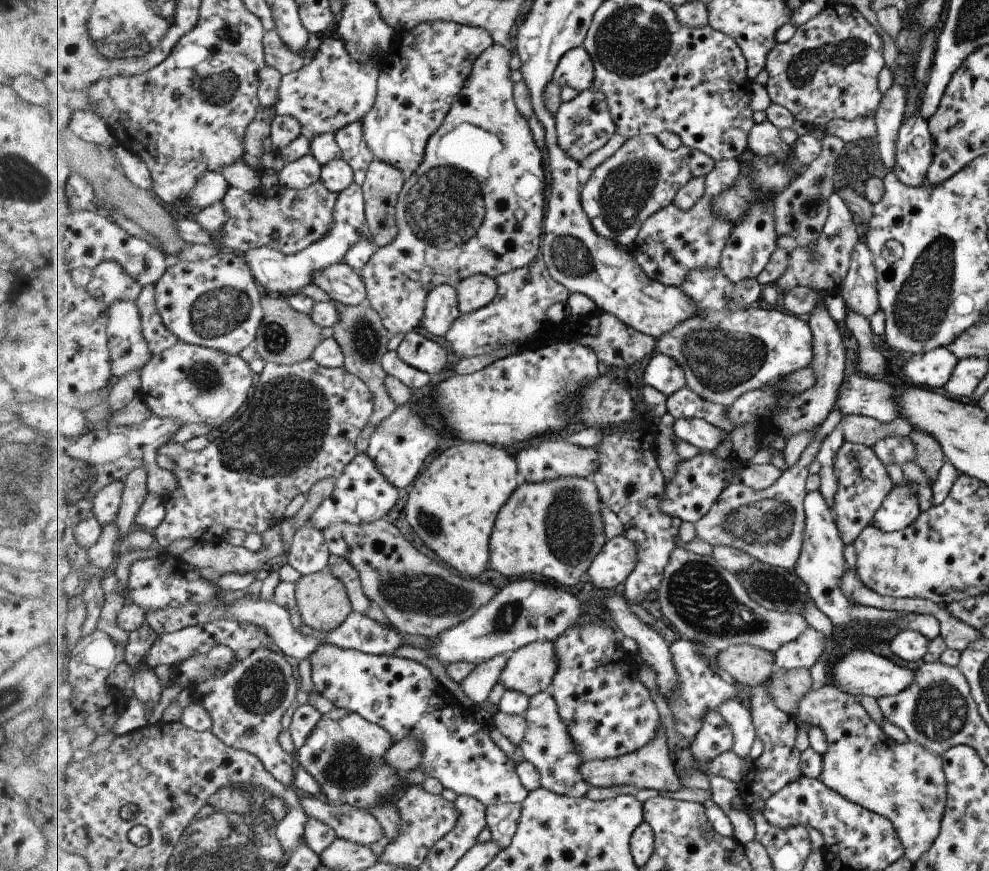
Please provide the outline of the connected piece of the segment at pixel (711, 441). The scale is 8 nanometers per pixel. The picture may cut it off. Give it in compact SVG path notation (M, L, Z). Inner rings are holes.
M680 418L674 421L674 434L677 438L690 442L701 451L713 451L723 438L724 430L702 418Z

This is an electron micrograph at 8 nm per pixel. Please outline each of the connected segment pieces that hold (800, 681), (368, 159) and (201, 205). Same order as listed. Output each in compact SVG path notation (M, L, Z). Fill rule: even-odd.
M806 668L777 670L769 681L769 688L776 705L788 715L795 716L798 702L813 688L811 670Z
M362 120L340 128L336 132L336 139L342 148L342 158L353 167L354 182L362 186L374 159L374 154L364 137Z
M207 171L199 177L197 186L190 192L186 200L187 208L196 213L206 209L222 201L229 189L231 189L230 183L221 171Z

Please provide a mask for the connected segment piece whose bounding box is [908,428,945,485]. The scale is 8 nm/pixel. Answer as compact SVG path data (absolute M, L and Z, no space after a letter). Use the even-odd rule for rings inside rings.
M911 428L908 439L914 444L914 457L911 461L921 468L929 484L933 484L938 470L945 461L939 443L932 436L921 433L916 428Z

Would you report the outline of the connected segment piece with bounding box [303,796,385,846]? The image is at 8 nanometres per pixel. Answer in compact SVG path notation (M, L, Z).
M323 796L303 798L303 808L309 817L333 828L339 838L370 846L385 836L383 826L370 810L331 803Z

